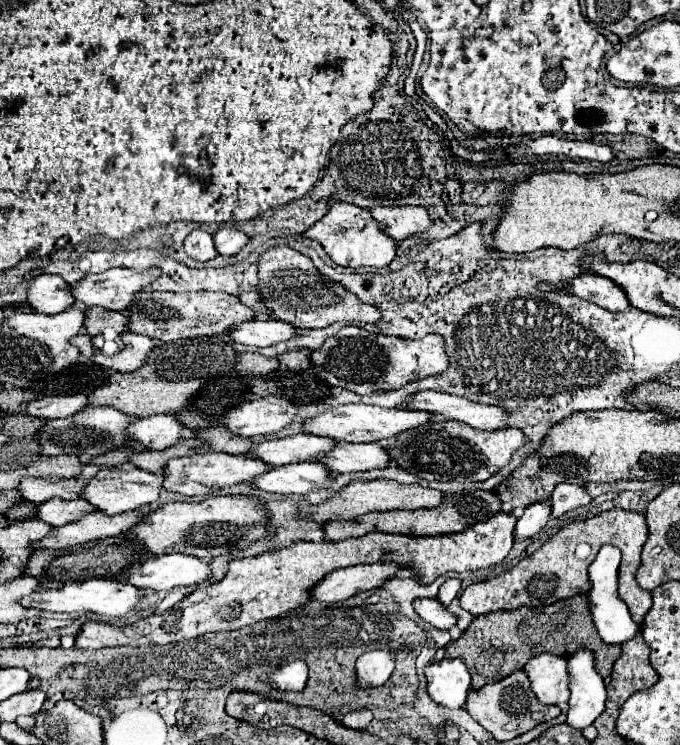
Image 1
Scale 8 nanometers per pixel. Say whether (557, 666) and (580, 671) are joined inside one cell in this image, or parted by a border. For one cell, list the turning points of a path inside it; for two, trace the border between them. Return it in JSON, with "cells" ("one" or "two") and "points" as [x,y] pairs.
{"cells":"two","points":[[566,709],[571,696],[571,676],[568,666],[568,659]]}

